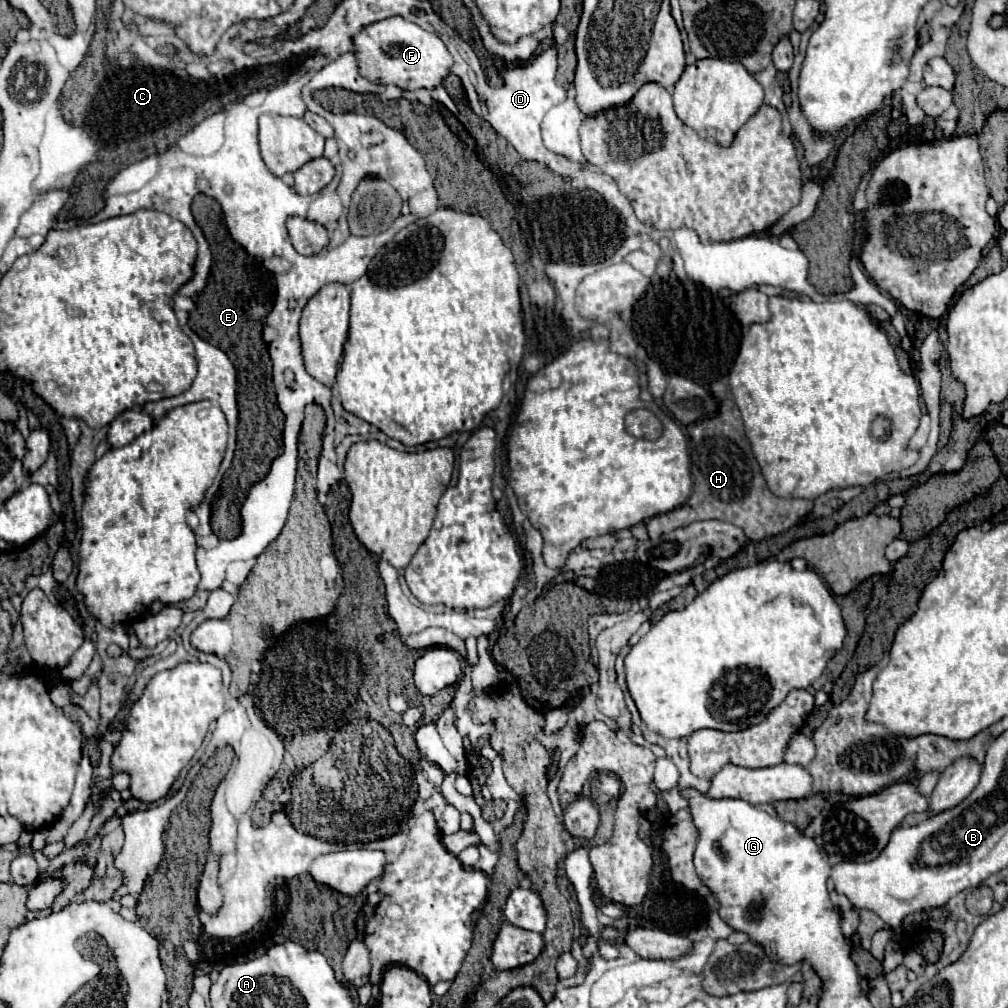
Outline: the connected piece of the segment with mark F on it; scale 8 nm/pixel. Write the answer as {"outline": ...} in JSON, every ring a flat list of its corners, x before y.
{"outline":[[389,17,365,27,353,43,357,47,361,73,371,81,383,81,405,91,417,91,421,87,433,89,441,85,451,73,453,57,443,41,435,33,425,31,403,17]]}

